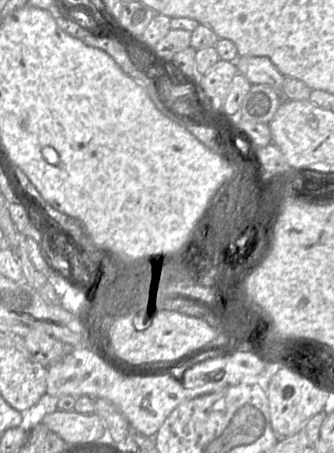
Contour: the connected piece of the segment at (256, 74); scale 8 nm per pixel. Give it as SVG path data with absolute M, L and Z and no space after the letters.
M242 56L234 63L238 74L244 76L252 85L268 85L282 96L284 75L277 70L269 58Z

